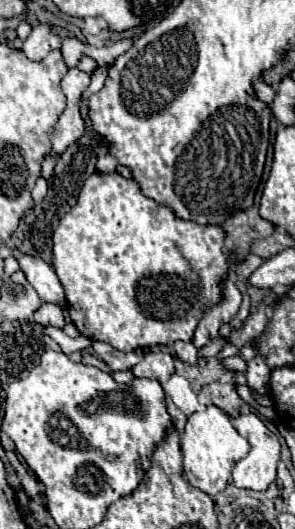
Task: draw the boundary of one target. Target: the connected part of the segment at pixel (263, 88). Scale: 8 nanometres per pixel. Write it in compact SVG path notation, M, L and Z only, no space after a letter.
M260 78L254 80L254 92L256 92L256 96L258 96L264 104L272 104L272 100L274 100L274 90L272 90L266 82L262 82Z

